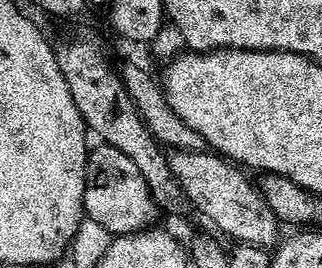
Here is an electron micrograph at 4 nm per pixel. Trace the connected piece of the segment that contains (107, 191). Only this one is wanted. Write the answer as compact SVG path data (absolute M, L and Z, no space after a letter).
M98 144L86 156L86 187L82 208L85 217L104 224L111 236L135 234L154 218L156 205L150 196L148 184L140 169L119 149Z

